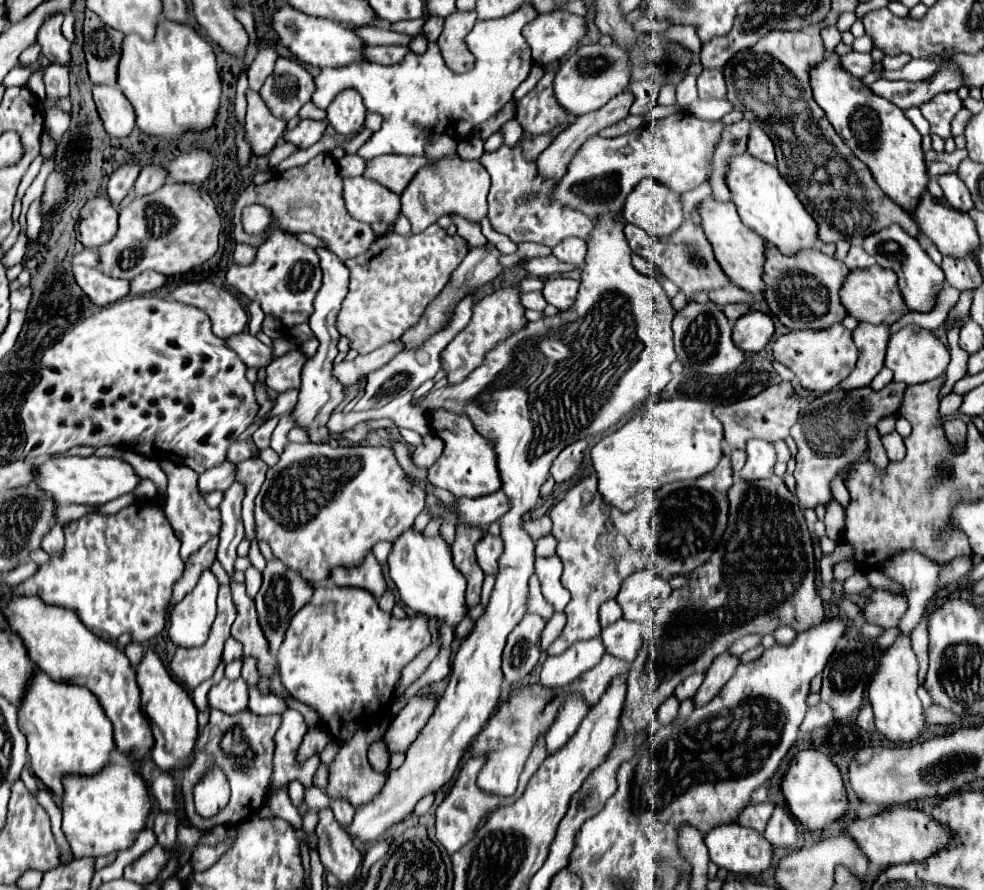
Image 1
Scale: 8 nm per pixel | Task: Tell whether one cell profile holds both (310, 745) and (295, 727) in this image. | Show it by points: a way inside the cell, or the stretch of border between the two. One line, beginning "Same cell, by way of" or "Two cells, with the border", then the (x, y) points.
Two cells, with the border (297, 762), (296, 755), (298, 755), (299, 748), (301, 747), (303, 738), (305, 737), (305, 734), (308, 732), (308, 730)

